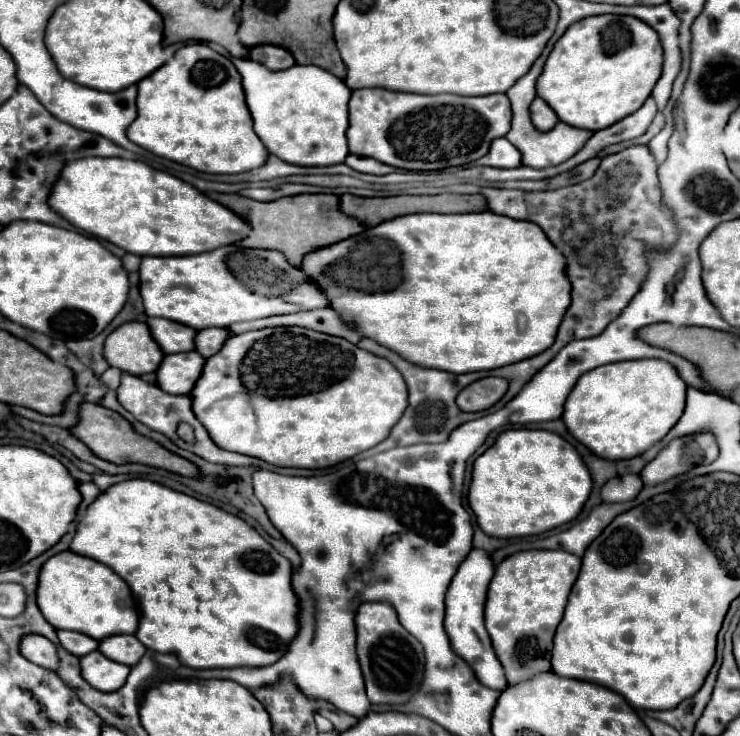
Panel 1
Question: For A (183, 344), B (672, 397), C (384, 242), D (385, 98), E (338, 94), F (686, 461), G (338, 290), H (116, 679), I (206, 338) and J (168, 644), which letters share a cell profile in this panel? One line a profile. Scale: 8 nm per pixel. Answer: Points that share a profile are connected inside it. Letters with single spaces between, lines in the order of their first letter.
A
B
C G
D
E
F
H
I
J

